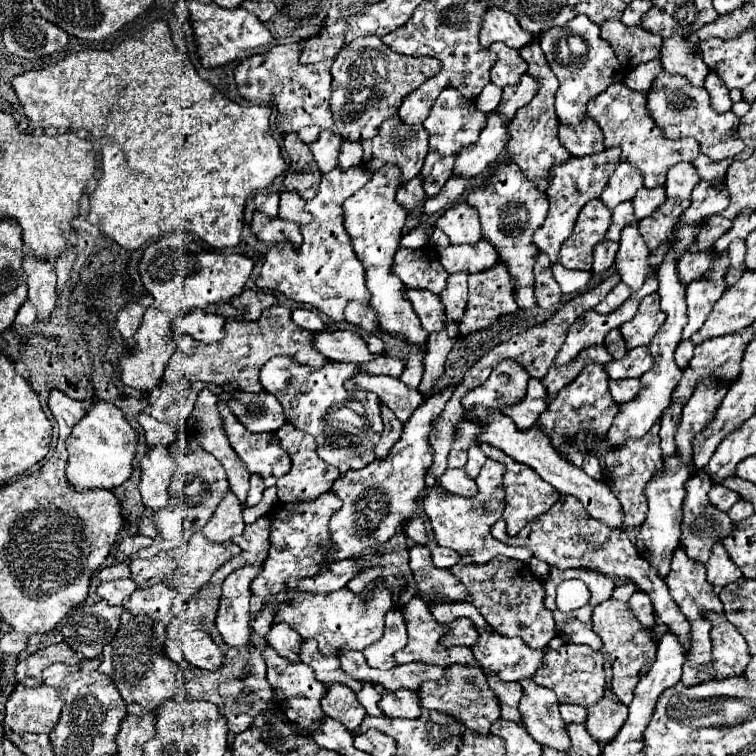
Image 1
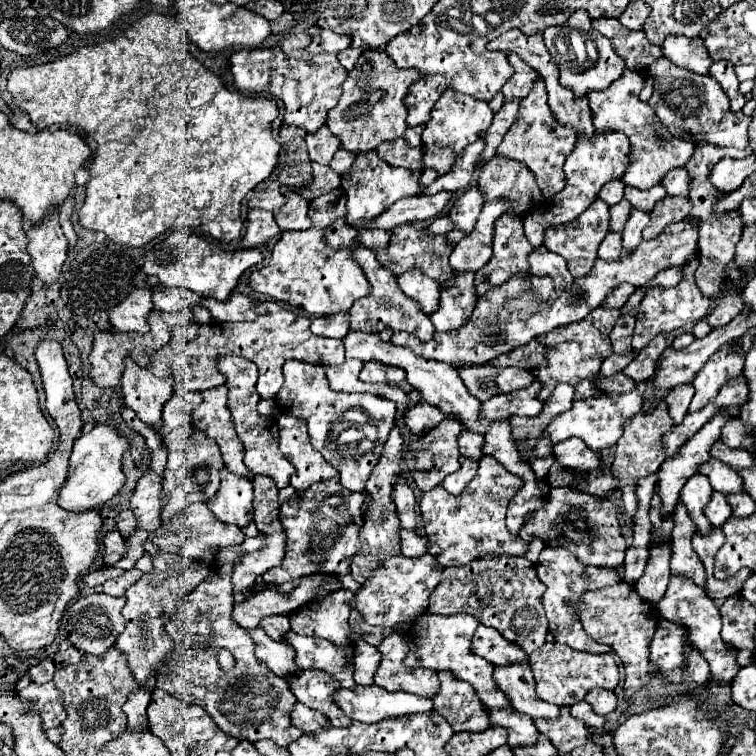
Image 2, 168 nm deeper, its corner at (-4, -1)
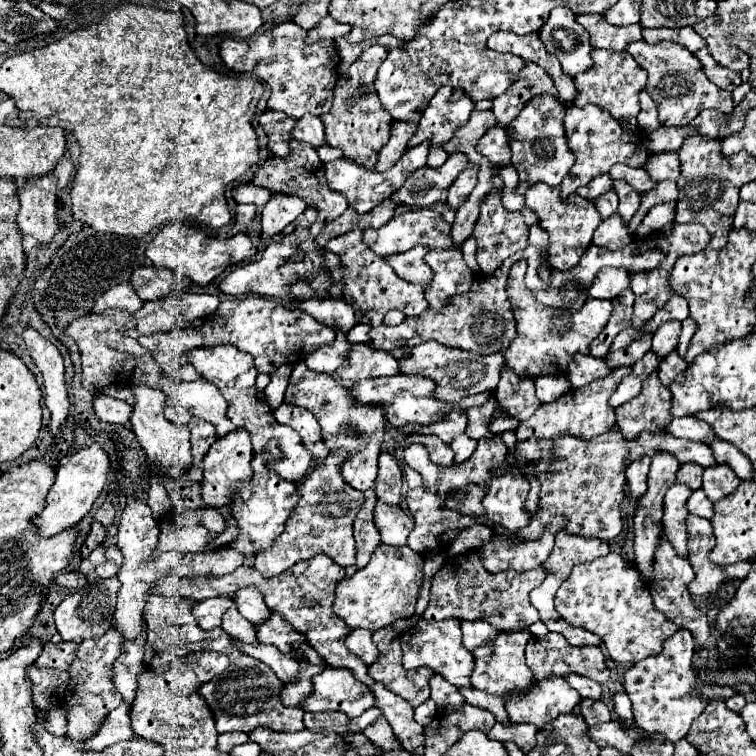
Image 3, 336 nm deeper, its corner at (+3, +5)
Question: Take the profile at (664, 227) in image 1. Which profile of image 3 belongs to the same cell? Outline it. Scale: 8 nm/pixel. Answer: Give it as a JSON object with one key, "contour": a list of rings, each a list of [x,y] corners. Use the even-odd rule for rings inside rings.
{"contour":[[[661,181],[655,189],[651,189],[651,193],[643,193],[641,195],[641,207],[639,211],[635,213],[635,217],[629,221],[629,231],[635,233],[635,229],[639,227],[639,223],[643,221],[643,217],[647,215],[647,211],[653,207],[653,205],[659,205],[659,203],[667,203],[667,201],[677,201],[679,197],[679,189],[675,183],[671,181]]]}

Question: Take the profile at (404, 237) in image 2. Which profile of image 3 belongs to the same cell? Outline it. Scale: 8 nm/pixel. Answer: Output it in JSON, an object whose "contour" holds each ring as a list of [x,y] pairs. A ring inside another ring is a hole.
{"contour":[[[411,209],[405,211],[397,217],[393,217],[389,223],[385,223],[379,229],[365,229],[363,233],[363,243],[377,255],[389,257],[395,253],[403,253],[407,249],[413,249],[417,245],[425,245],[429,249],[451,249],[455,247],[451,241],[451,225],[443,221],[441,213],[431,211],[431,209]]]}

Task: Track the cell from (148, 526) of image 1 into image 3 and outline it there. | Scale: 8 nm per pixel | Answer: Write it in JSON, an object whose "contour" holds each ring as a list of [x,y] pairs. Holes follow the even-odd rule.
{"contour":[[[101,505],[99,507],[99,511],[95,513],[95,519],[101,523],[101,525],[105,525],[105,527],[109,527],[111,523],[113,523],[113,519],[115,519],[115,507],[113,505]]]}

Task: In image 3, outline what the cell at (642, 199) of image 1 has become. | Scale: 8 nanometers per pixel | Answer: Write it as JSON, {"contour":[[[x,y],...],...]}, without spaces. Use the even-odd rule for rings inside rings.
{"contour":[[[613,165],[611,167],[611,171],[609,171],[609,175],[613,177],[613,179],[621,179],[621,181],[625,181],[627,185],[631,185],[637,193],[647,193],[647,191],[651,191],[657,183],[655,181],[651,181],[651,177],[647,175],[647,171],[643,169],[643,167],[627,167],[627,165]]]}

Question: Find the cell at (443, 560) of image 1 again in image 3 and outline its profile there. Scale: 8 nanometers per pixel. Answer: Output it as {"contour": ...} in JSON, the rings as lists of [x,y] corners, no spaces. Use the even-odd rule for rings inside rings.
{"contour":[[[379,545],[365,569],[359,569],[353,577],[345,577],[337,585],[337,595],[333,601],[333,611],[351,629],[371,629],[377,631],[387,627],[395,619],[411,617],[415,613],[415,603],[423,587],[423,555],[405,547]]]}

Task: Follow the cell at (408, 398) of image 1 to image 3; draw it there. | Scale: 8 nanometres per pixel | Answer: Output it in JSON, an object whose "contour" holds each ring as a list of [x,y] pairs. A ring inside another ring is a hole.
{"contour":[[[337,331],[337,341],[335,345],[327,347],[327,349],[319,349],[319,353],[311,353],[311,357],[307,357],[307,367],[315,373],[323,373],[323,375],[335,375],[337,369],[341,369],[347,363],[347,353],[349,353],[351,343],[347,341],[345,333]]]}

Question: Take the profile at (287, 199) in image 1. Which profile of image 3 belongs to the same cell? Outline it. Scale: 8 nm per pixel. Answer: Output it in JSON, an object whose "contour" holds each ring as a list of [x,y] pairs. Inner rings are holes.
{"contour":[[[275,193],[267,205],[263,207],[263,233],[261,237],[273,237],[281,233],[289,223],[293,223],[303,211],[305,211],[305,201],[293,195],[285,193]]]}

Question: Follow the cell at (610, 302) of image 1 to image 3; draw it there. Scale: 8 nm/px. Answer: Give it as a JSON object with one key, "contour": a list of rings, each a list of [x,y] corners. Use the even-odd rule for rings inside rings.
{"contour":[[[603,269],[595,277],[589,293],[597,299],[615,299],[629,287],[629,273],[625,269]]]}

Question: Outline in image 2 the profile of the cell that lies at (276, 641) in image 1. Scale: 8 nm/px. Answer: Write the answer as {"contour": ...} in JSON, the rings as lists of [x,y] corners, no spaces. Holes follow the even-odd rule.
{"contour":[[[272,615],[260,621],[260,627],[270,635],[274,641],[282,641],[282,635],[290,631],[290,621],[286,615]]]}

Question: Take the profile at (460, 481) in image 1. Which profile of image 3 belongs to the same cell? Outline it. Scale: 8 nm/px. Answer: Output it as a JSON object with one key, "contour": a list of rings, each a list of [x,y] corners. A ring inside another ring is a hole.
{"contour":[[[465,433],[459,435],[459,437],[455,437],[455,441],[451,441],[451,449],[455,453],[455,461],[453,463],[459,465],[459,463],[467,461],[473,455],[475,445],[477,445],[477,441],[471,441],[471,437],[467,437]]]}

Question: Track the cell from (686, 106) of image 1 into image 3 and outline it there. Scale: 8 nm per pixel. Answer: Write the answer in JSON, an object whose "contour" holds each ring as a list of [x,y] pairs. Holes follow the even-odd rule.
{"contour":[[[635,41],[627,47],[627,53],[631,53],[631,57],[649,73],[645,91],[657,103],[661,125],[667,125],[667,127],[689,125],[703,109],[715,109],[723,113],[727,119],[733,117],[731,93],[723,93],[723,89],[719,89],[707,79],[701,67],[701,61],[691,51],[671,41],[667,43],[663,41],[659,45],[649,45],[647,41]]]}

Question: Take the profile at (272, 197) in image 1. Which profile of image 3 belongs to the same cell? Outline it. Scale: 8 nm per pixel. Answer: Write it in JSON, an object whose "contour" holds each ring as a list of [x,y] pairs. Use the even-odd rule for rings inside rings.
{"contour":[[[249,183],[249,185],[237,185],[233,189],[233,199],[237,203],[253,203],[257,207],[263,207],[271,199],[271,191],[263,189],[263,187],[257,187],[253,183]]]}

